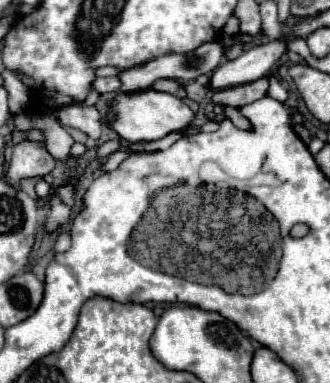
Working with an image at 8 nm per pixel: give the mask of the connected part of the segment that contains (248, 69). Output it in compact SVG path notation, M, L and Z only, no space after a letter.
M285 37L269 41L259 47L245 49L237 59L227 61L217 67L211 77L211 89L225 89L243 83L257 81L269 73L269 69L279 61L279 57L287 51Z

